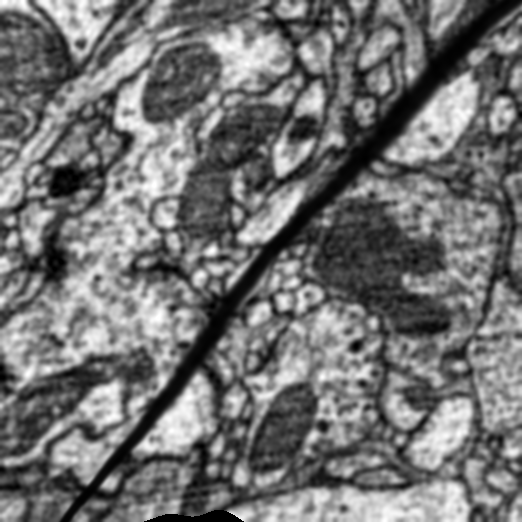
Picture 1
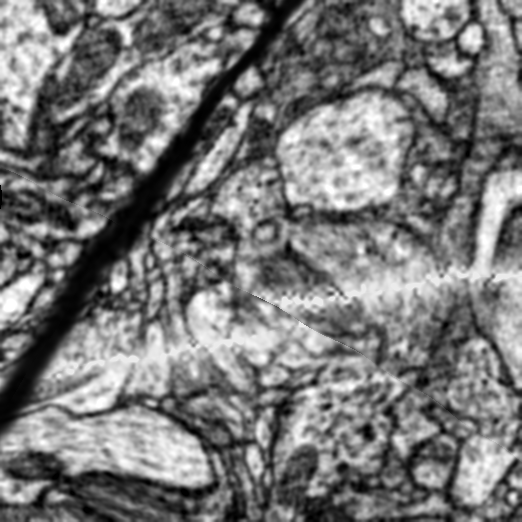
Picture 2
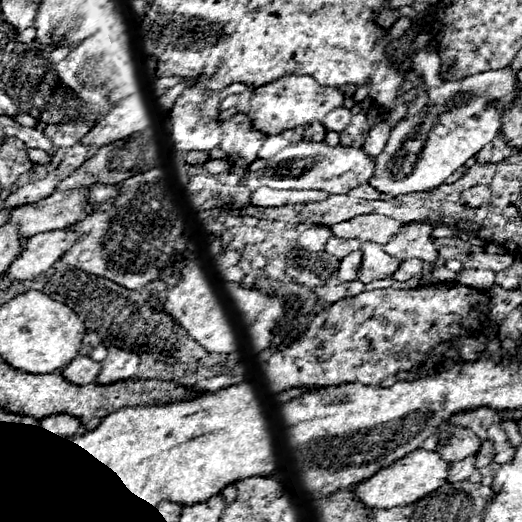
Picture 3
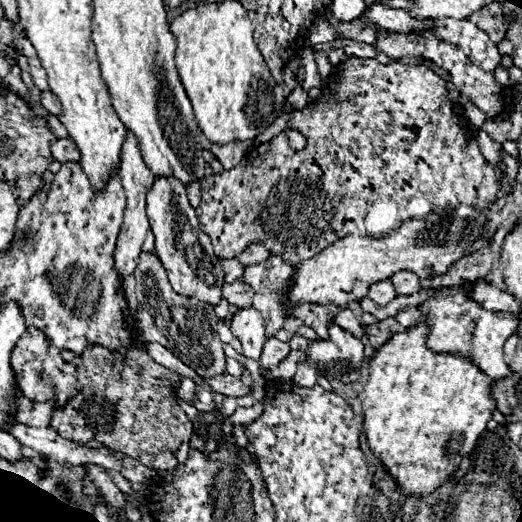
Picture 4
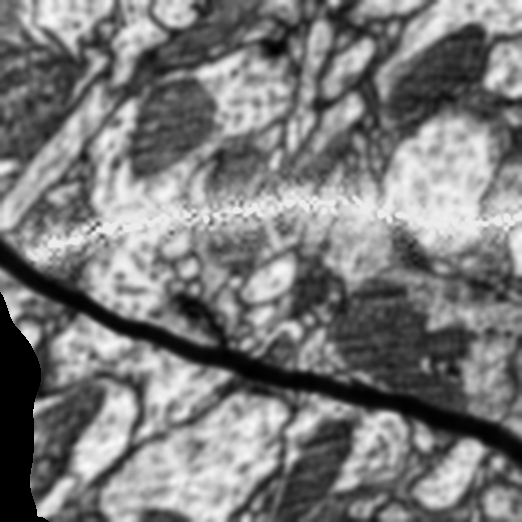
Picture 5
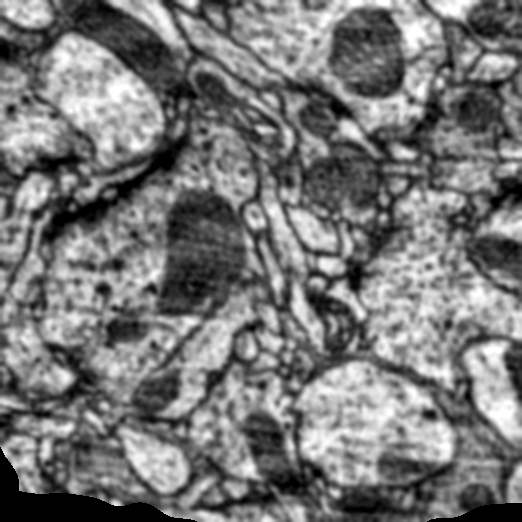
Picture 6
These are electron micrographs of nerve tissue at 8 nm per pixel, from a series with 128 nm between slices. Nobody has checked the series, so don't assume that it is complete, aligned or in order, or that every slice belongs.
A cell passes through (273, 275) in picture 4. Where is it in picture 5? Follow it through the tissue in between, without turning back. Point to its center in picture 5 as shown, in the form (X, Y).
(310, 352)

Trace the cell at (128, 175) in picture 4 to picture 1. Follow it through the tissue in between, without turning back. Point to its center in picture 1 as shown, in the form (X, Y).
(382, 43)

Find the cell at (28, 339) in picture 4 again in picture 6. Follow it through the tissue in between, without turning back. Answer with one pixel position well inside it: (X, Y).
(465, 53)

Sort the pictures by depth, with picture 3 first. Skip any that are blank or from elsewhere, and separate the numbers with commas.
3, 2, 1, 5, 6, 4

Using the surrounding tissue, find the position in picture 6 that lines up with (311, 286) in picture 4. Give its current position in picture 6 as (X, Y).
(272, 282)

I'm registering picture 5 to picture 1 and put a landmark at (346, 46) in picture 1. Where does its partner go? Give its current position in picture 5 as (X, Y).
(328, 46)

